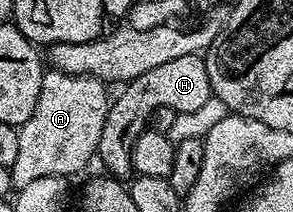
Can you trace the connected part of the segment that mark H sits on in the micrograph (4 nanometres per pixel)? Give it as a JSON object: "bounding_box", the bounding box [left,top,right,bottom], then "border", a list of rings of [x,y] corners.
{"bounding_box":[96,54,211,177],"border":[[[201,54],[186,55],[176,60],[167,61],[156,69],[140,73],[138,77],[127,82],[122,92],[111,102],[108,113],[104,117],[104,129],[100,129],[100,141],[96,152],[97,162],[106,166],[105,174],[110,177],[129,176],[134,171],[132,165],[132,149],[140,137],[150,126],[154,111],[167,107],[177,112],[190,113],[200,108],[211,97],[208,69],[205,58]]]}

